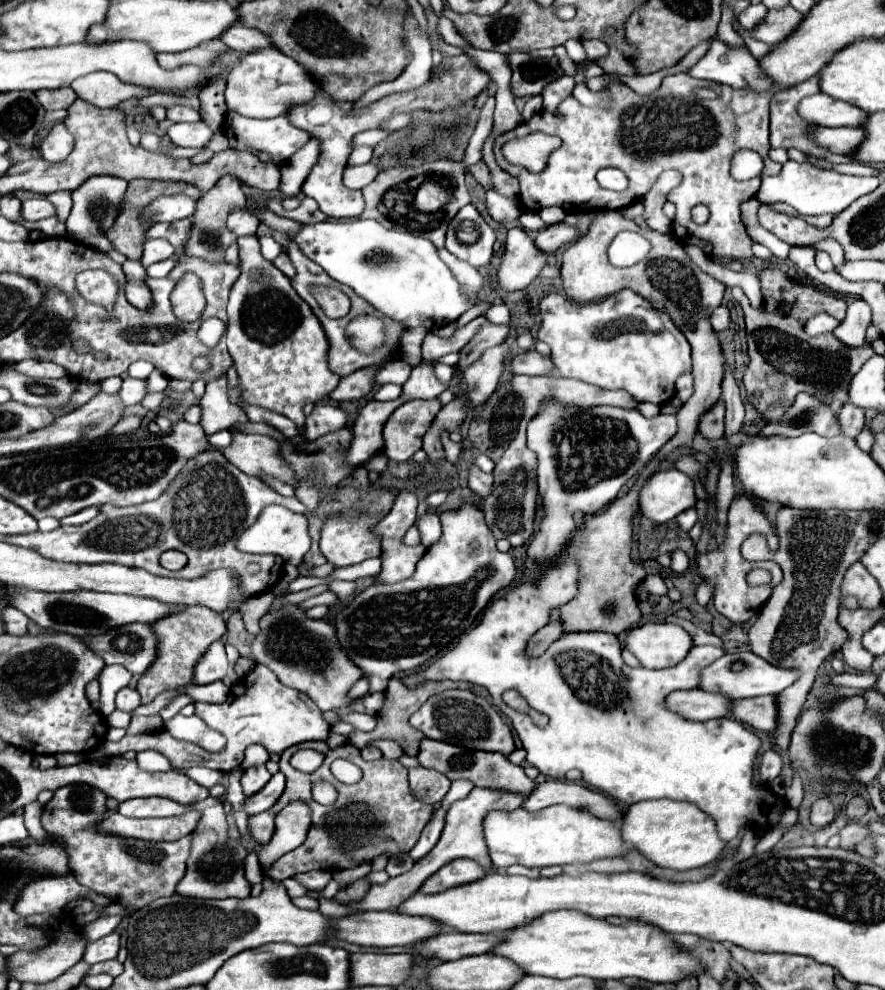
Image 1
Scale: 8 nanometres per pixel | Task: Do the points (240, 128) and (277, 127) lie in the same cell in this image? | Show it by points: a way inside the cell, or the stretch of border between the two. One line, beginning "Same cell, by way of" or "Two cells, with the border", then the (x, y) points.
Same cell, by way of (256, 134)

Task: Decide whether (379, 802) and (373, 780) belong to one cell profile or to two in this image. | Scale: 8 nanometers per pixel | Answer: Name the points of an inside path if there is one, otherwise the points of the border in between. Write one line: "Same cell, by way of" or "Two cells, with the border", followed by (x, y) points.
Same cell, by way of (375, 791)

